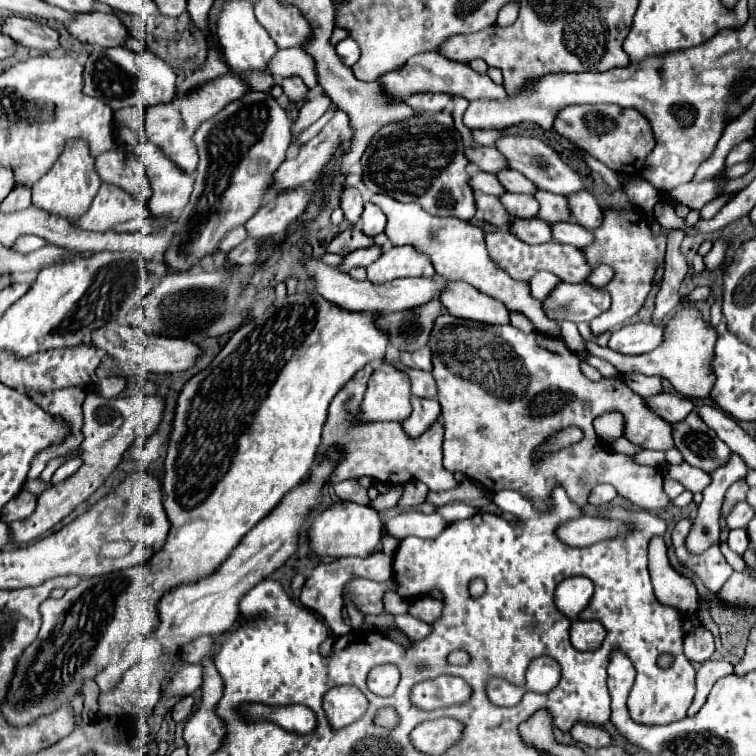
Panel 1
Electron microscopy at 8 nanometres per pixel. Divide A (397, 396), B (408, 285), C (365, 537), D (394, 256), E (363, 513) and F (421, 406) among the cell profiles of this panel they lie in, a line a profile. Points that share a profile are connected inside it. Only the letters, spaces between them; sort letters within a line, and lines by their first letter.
A
B
C E
D
F

